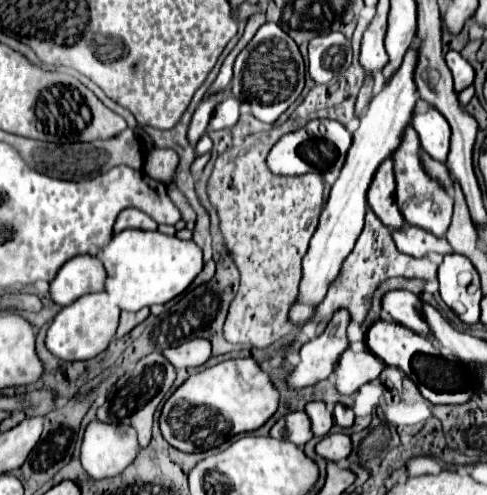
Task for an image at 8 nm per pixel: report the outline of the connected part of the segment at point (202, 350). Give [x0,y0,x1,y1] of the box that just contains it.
[162,340,210,370]

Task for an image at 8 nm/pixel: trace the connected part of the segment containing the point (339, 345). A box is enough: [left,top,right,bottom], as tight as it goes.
[286,310,350,390]

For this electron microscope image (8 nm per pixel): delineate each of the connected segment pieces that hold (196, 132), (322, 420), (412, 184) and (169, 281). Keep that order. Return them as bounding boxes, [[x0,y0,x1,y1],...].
[[188,92,224,144],[306,402,334,436],[392,128,454,238],[100,230,202,312]]

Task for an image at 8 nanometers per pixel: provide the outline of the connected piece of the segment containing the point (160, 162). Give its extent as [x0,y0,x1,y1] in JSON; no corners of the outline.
[144,147,178,184]

